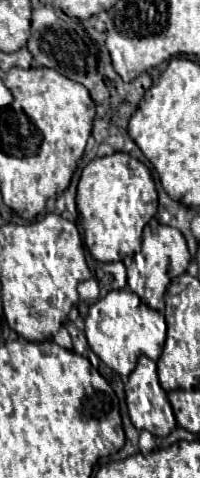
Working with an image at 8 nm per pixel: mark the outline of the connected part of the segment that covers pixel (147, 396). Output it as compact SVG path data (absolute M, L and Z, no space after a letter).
M141 357L135 371L129 375L129 381L125 383L125 395L127 395L127 409L129 409L129 417L133 421L133 425L141 431L147 429L149 433L157 435L157 437L167 437L171 433L171 429L177 425L171 403L167 399L167 393L163 391L163 387L159 385L159 377L157 377L157 365L155 361L151 361L149 357Z

